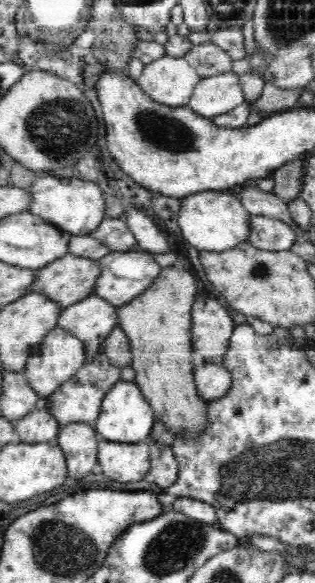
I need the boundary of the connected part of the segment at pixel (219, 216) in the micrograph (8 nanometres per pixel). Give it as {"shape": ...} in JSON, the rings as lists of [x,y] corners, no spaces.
{"shape":[[[208,190],[181,198],[178,226],[184,239],[198,251],[226,252],[246,243],[250,235],[251,214],[236,194]]]}

